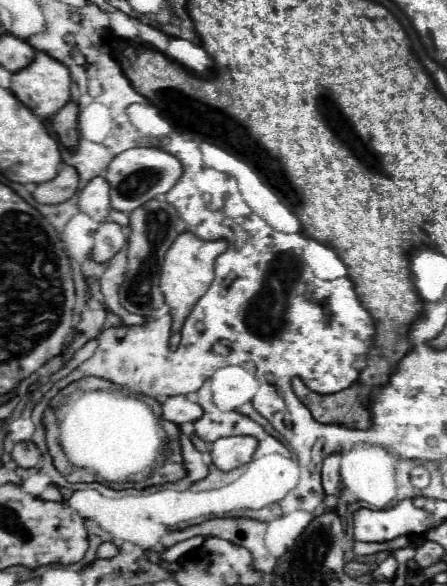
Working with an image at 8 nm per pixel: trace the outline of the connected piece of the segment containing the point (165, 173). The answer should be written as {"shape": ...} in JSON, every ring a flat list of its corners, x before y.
{"shape":[[130,148,122,154,118,154,110,166,106,180,110,182,110,202,114,210,120,212,132,212,134,208,140,208,140,204,146,204,148,200,166,194,176,180,180,180,184,168,176,156,160,150,160,148]]}

